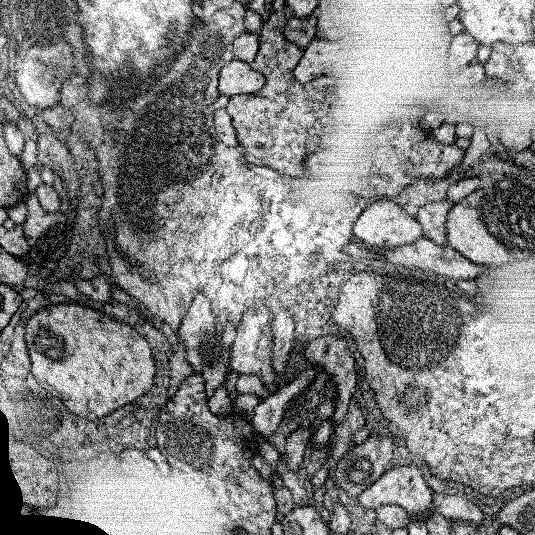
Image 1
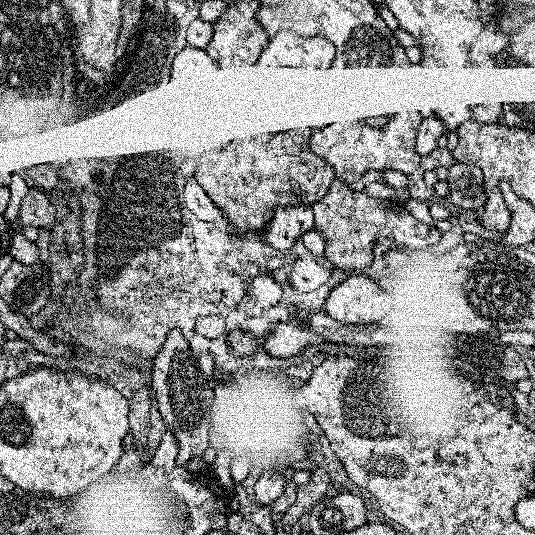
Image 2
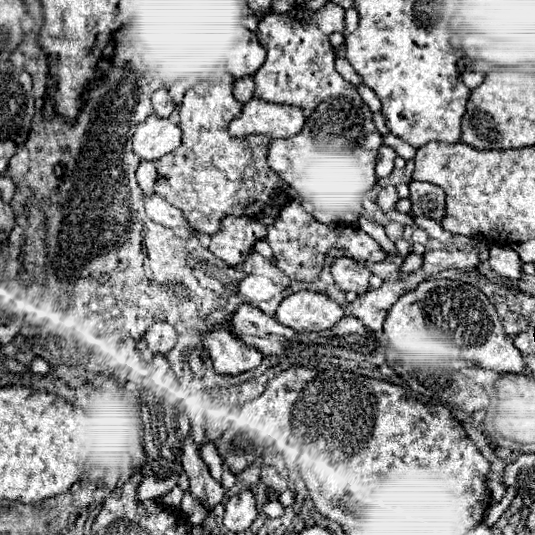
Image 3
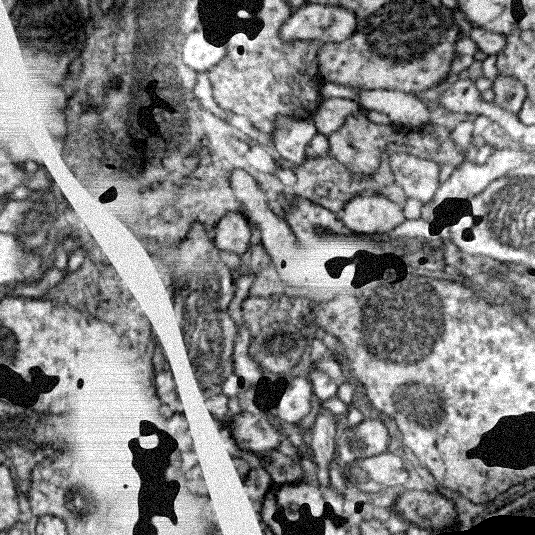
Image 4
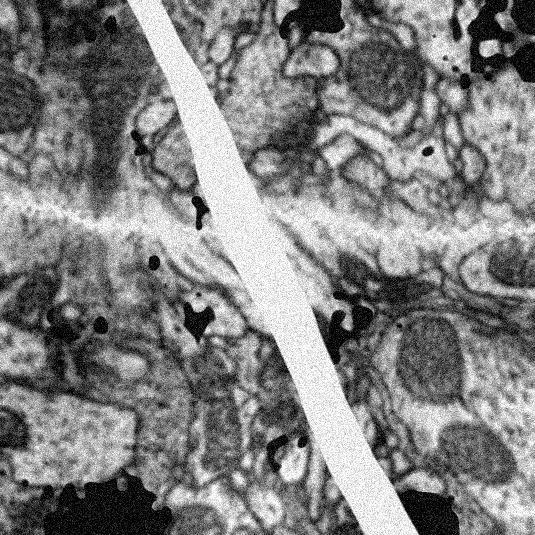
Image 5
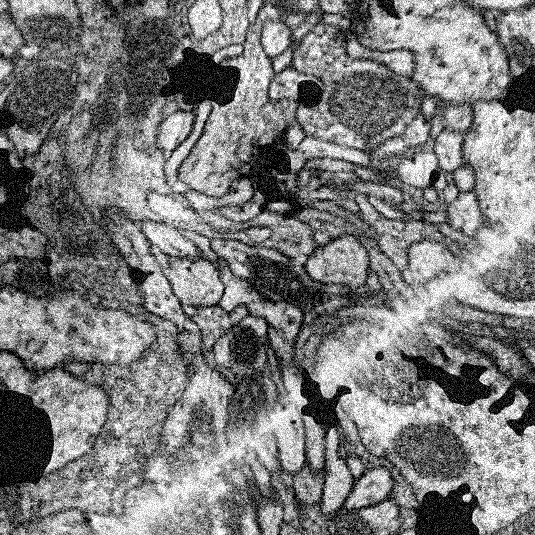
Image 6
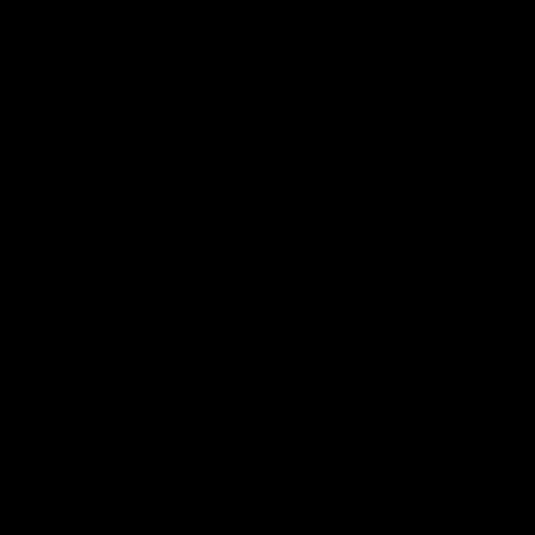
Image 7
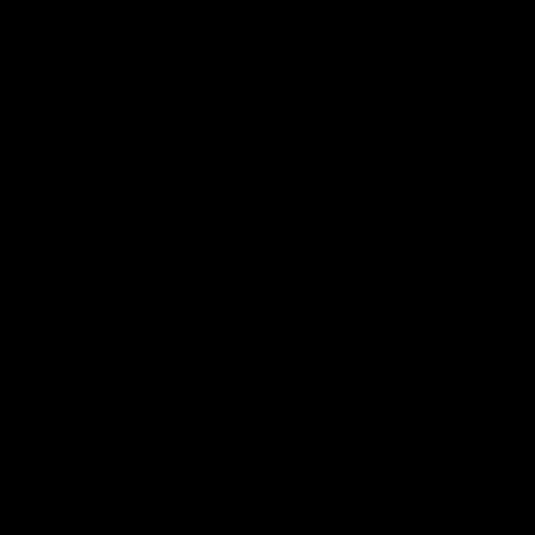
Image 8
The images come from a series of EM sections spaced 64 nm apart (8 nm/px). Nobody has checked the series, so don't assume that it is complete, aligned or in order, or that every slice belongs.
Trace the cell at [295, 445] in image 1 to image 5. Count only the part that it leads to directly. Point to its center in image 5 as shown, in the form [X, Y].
[292, 469]

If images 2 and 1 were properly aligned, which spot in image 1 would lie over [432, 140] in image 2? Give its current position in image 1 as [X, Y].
[461, 61]

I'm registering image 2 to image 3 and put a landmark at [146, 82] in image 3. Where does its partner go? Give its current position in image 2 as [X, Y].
[176, 17]

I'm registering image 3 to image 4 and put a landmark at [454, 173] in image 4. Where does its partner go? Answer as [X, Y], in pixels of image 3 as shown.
[388, 274]

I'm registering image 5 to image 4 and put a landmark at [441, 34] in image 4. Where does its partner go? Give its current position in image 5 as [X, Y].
[406, 79]

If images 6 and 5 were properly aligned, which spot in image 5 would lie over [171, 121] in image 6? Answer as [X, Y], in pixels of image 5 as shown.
[147, 112]

